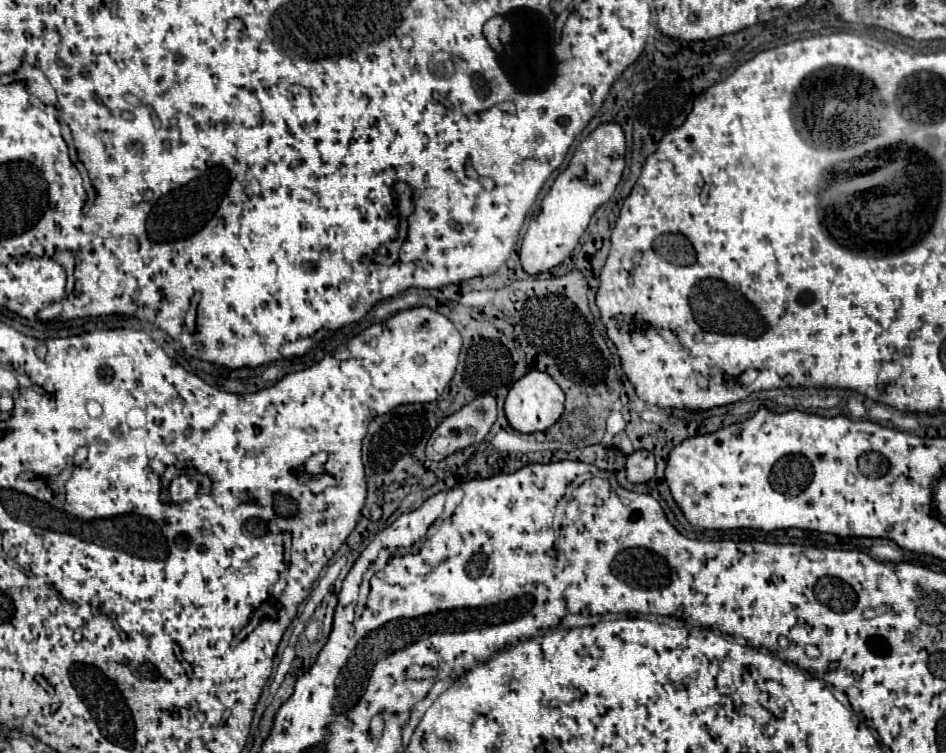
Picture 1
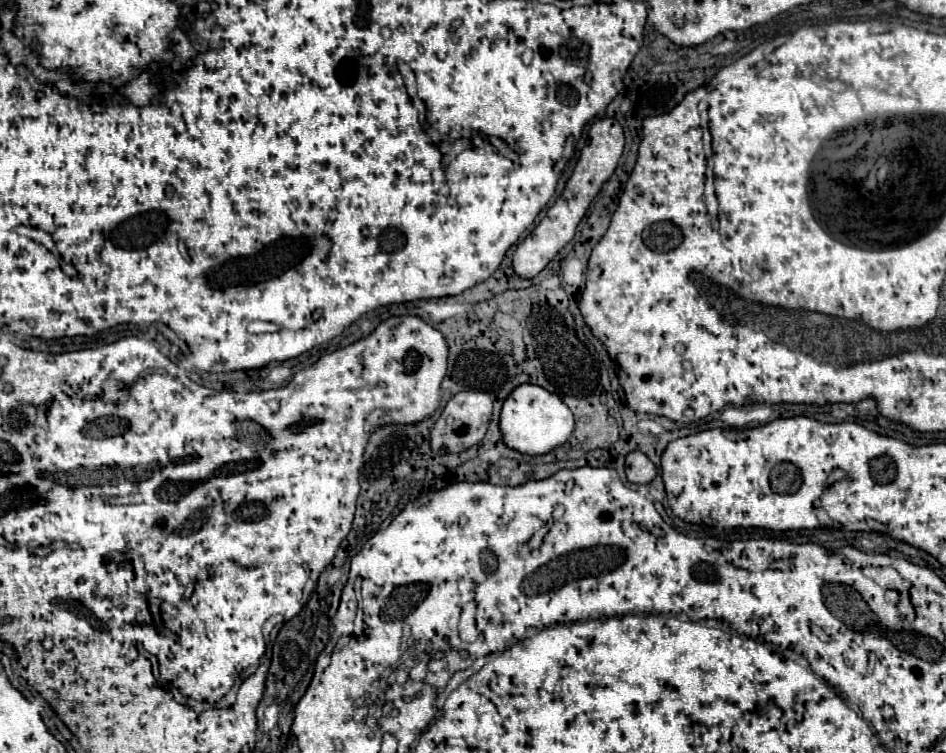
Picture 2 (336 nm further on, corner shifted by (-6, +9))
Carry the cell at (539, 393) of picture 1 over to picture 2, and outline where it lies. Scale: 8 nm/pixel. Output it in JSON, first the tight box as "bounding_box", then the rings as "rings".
{"bounding_box":[499,385,573,457],"rings":[[[519,385],[503,403],[499,431],[501,431],[503,443],[509,449],[515,449],[529,457],[547,455],[549,451],[561,447],[573,433],[573,413],[557,395],[551,395],[543,387]]]}

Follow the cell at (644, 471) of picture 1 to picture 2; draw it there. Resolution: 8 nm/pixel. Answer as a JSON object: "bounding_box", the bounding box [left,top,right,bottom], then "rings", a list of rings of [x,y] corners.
{"bounding_box":[625,451,657,483],"rings":[[[633,451],[627,455],[625,473],[627,473],[629,483],[649,483],[657,475],[657,469],[647,459],[647,455],[643,455],[641,451]]]}

